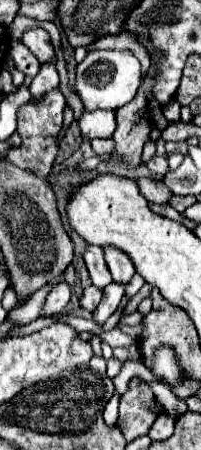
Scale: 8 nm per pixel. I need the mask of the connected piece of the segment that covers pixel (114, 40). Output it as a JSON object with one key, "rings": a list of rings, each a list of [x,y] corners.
{"rings":[[[124,31],[124,33],[119,35],[107,35],[102,37],[88,46],[88,52],[101,49],[127,49],[131,51],[142,65],[141,84],[143,84],[151,66],[151,59],[145,47],[138,41],[136,35],[129,31]]]}

